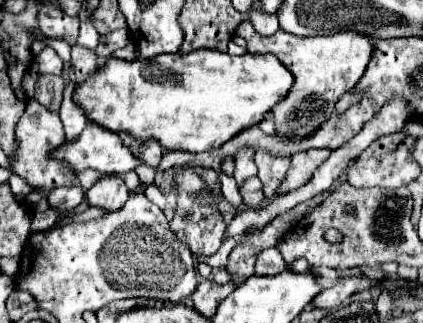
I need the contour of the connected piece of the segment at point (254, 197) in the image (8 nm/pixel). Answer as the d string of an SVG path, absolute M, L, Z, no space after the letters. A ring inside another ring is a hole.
M250 178L250 182L244 182L244 186L240 188L240 194L248 208L258 208L264 202L262 182L258 178Z

